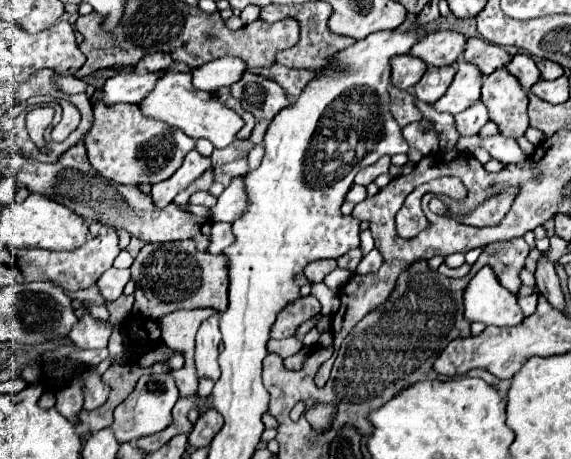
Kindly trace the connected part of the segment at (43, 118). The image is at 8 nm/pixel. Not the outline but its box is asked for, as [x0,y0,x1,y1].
[26,106,54,152]

